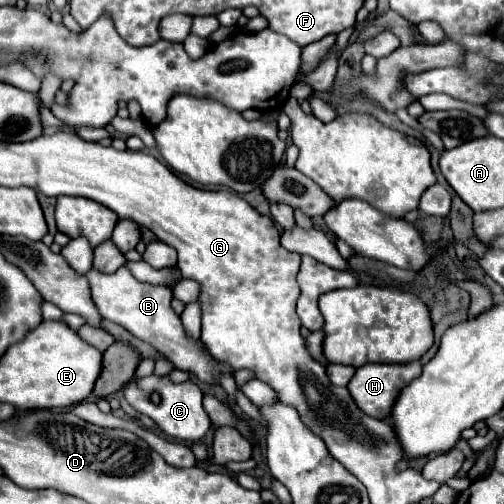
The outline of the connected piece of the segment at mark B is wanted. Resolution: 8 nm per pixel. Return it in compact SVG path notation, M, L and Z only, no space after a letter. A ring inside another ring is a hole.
M121 266L113 274L103 274L97 268L91 268L85 276L89 280L91 298L99 310L101 318L125 326L133 336L155 346L165 358L169 358L175 364L175 368L195 374L205 384L219 384L221 374L233 374L233 370L225 362L221 362L209 354L209 350L203 346L201 340L193 340L185 332L181 318L171 308L171 300L173 300L171 288L139 282L133 278L133 274L129 272L127 266ZM113 280L123 282L125 286L117 286L117 284L113 284Z

